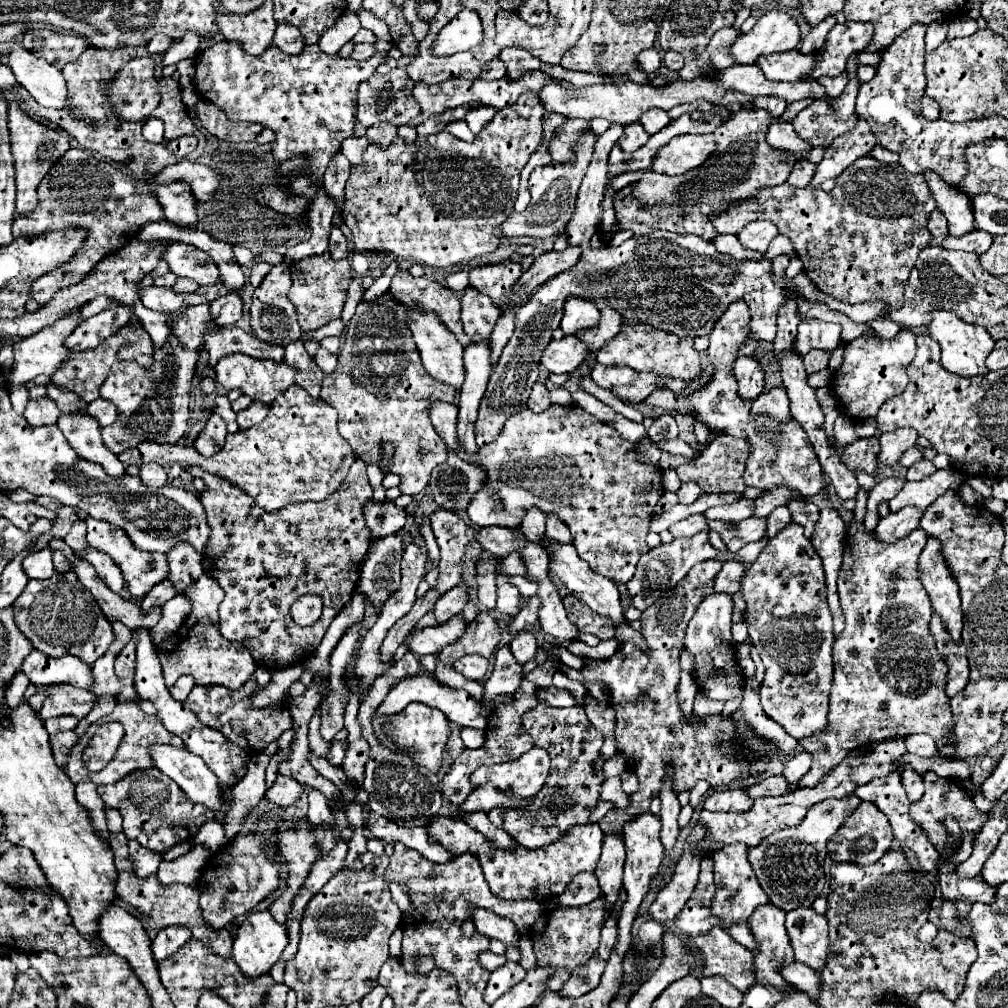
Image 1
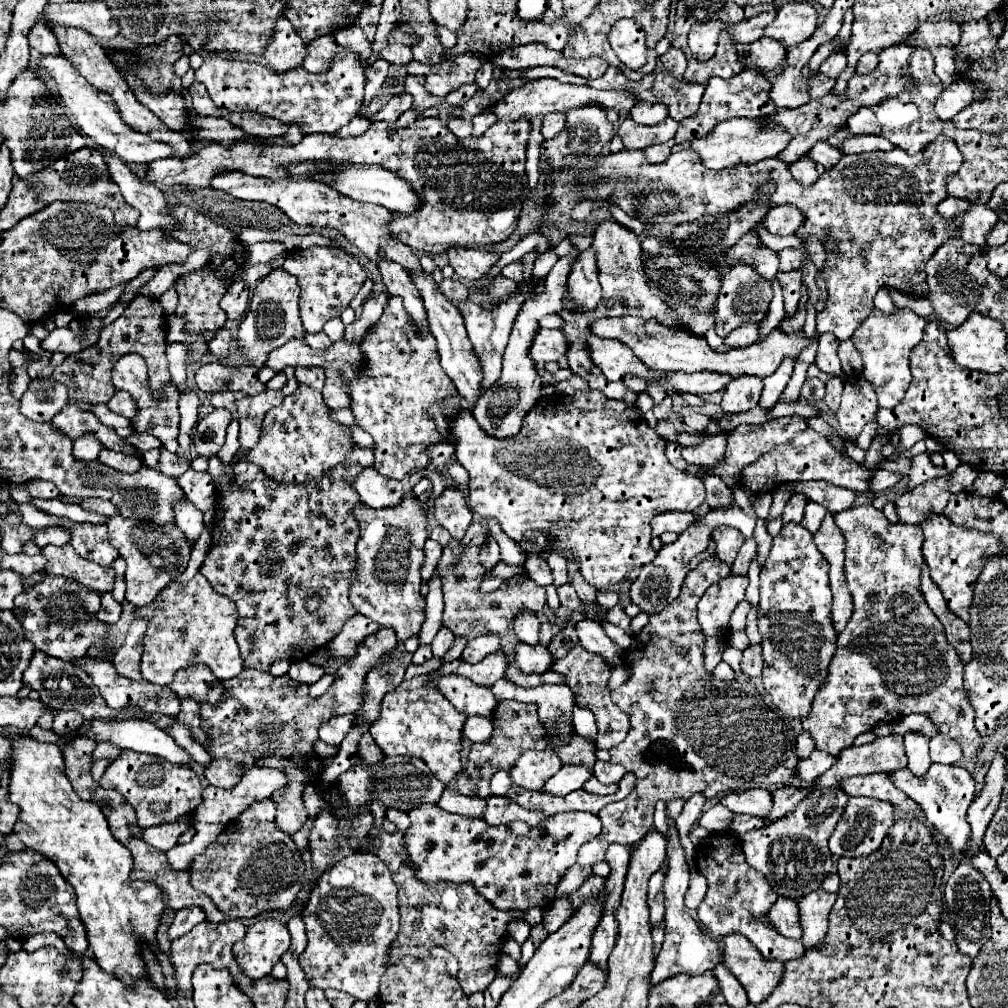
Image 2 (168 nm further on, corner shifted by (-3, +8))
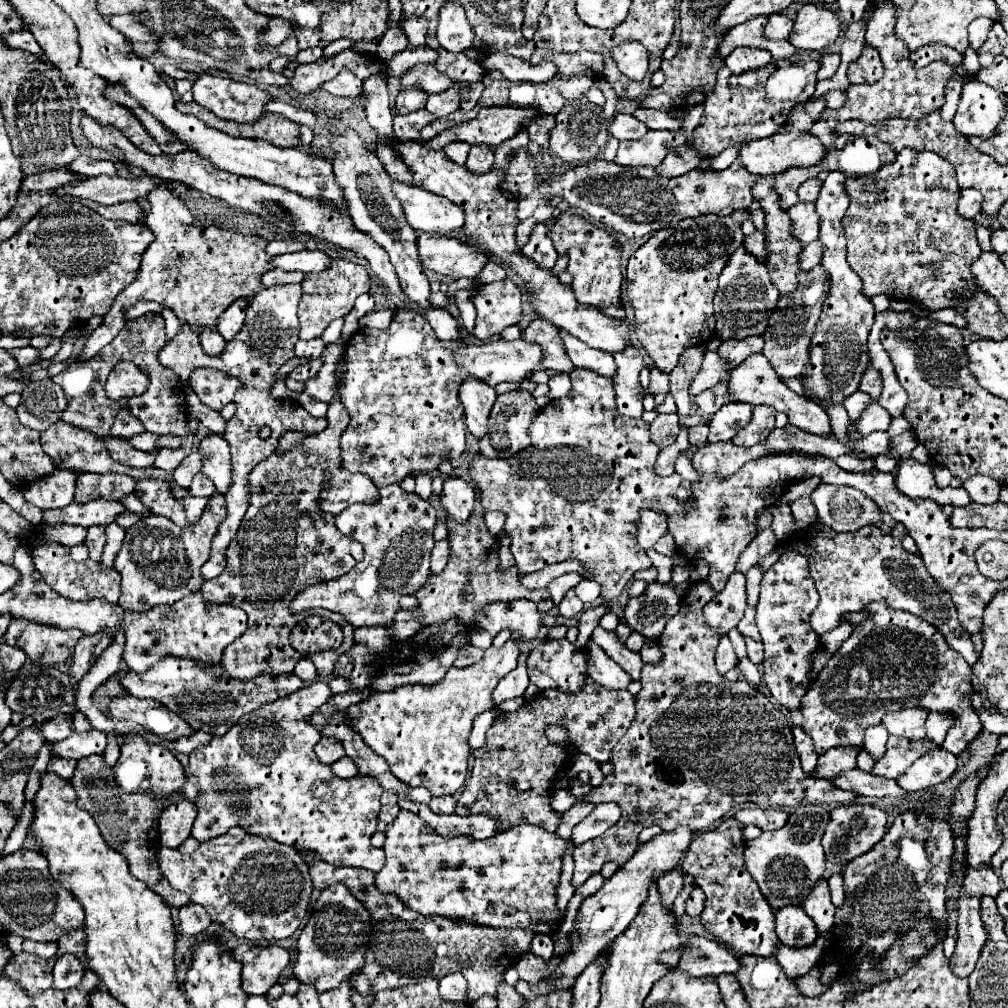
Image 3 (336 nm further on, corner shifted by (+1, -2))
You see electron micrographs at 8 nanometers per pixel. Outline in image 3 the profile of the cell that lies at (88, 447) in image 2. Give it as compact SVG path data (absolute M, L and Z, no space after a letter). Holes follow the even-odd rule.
M72 470L52 472L52 474L48 474L48 478L40 478L32 484L28 484L24 488L24 498L42 510L64 508L74 498L76 478L78 478L78 474Z

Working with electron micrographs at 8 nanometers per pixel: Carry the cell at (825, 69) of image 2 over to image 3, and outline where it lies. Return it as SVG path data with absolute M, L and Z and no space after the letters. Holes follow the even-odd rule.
M824 54L820 56L820 70L818 70L818 80L828 80L834 76L836 68L840 64L840 54Z

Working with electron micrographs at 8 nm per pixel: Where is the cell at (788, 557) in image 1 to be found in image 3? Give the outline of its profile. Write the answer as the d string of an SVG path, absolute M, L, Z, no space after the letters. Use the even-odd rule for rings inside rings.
M790 548L784 550L780 560L762 578L756 624L764 644L764 682L772 696L788 710L800 708L800 700L810 686L812 654L818 648L818 636L810 628L810 614L816 606L818 592L808 572L808 560Z

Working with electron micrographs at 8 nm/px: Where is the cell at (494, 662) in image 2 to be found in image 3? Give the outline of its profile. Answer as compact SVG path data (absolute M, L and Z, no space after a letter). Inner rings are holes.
M510 638L502 648L488 648L484 658L476 666L468 668L450 668L444 680L436 684L404 684L390 692L374 692L366 700L352 704L344 714L350 726L364 738L364 742L386 762L390 764L392 774L410 786L424 786L430 790L432 796L446 796L456 794L466 780L468 772L468 756L470 744L468 734L472 730L474 716L482 714L484 710L492 710L492 690L496 684L516 668L516 660L520 654L520 646L516 638Z

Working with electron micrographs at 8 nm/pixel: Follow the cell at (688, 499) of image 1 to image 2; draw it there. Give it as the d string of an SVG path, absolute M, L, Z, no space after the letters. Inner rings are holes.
M592 390L592 392L576 392L574 396L552 395L550 398L541 398L539 402L524 417L520 434L510 436L508 440L496 440L492 436L488 436L478 422L474 420L474 416L468 410L460 410L458 416L454 416L450 420L450 432L454 436L454 456L456 460L468 470L470 474L470 482L468 482L468 502L474 514L478 514L482 520L494 518L498 520L500 528L512 538L516 540L528 554L536 552L536 554L544 554L544 552L560 552L560 550L570 550L578 562L582 564L580 570L586 578L588 584L592 584L596 590L606 590L612 584L618 584L620 580L624 580L632 570L648 564L650 560L654 560L656 552L652 550L652 516L656 516L658 512L666 512L666 510L680 510L680 512L694 512L702 502L704 502L704 482L696 476L688 476L684 470L678 470L668 462L666 454L664 454L664 440L652 430L648 428L642 412L636 406L626 406L620 400L608 400L602 392Z

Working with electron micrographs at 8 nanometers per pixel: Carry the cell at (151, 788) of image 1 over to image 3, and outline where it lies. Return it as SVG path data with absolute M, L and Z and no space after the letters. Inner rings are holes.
M134 732L124 734L124 742L120 744L122 754L118 758L118 762L114 764L114 776L116 776L116 784L122 790L154 790L158 796L158 800L164 800L164 796L172 794L174 790L180 790L186 784L186 774L182 764L176 760L176 756L172 754L170 748L150 742L144 736L138 736Z

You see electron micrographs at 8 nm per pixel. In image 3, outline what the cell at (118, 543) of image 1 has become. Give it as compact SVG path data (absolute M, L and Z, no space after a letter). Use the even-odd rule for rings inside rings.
M216 492L202 518L192 526L176 526L164 516L150 514L128 528L122 550L114 562L114 568L122 576L118 604L126 610L144 612L152 606L174 604L188 594L200 592L204 582L200 568L208 560L212 538L216 536L220 522L224 522L224 496Z

